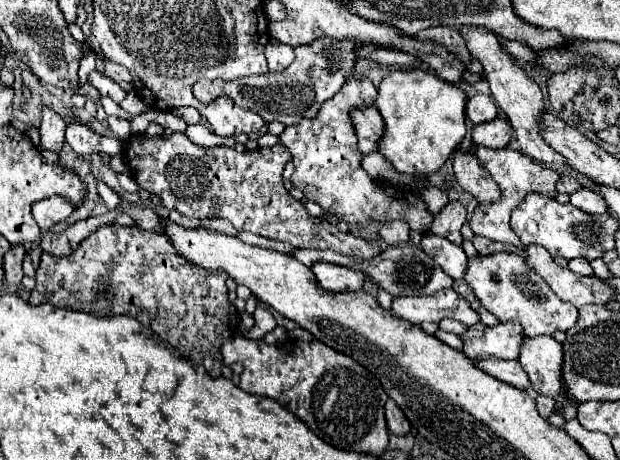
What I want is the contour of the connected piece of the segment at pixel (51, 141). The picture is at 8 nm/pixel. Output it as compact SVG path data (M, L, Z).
M43 108L41 110L41 126L39 126L39 134L41 134L41 148L49 150L49 152L61 152L63 142L65 142L65 120L53 112L51 108Z

